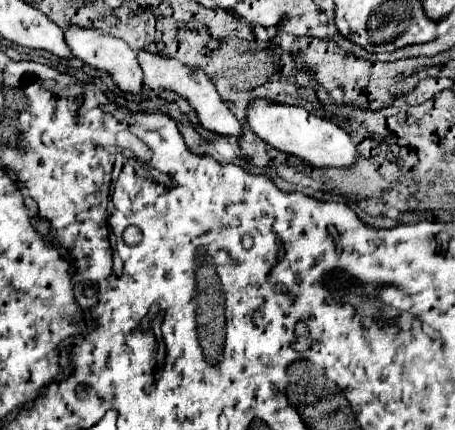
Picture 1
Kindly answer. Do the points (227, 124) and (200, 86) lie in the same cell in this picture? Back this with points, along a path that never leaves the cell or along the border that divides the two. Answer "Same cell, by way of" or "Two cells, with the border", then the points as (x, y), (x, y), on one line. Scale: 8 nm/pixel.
Same cell, by way of (207, 111)

